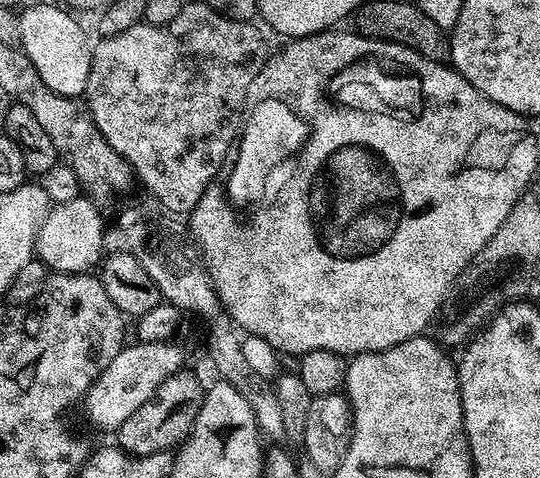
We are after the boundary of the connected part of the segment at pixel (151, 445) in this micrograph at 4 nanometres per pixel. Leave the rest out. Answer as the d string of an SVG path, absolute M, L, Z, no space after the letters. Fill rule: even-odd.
M188 370L175 373L159 386L159 390L155 390L150 400L135 410L135 414L131 414L131 418L127 418L127 422L123 422L123 426L115 430L116 447L129 456L150 456L176 449L193 430L202 395L203 384Z

